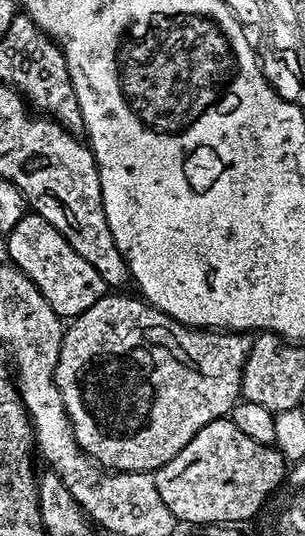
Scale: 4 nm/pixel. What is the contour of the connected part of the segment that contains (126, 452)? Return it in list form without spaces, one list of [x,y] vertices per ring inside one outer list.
[[[106,293],[98,301],[94,301],[94,305],[90,305],[90,309],[86,309],[86,313],[82,313],[77,319],[71,320],[67,324],[64,340],[62,341],[62,349],[58,353],[58,365],[56,366],[56,384],[58,389],[62,393],[62,405],[66,405],[66,413],[68,414],[68,420],[70,425],[74,429],[74,437],[78,441],[78,445],[93,461],[99,466],[115,473],[118,471],[147,471],[154,473],[162,465],[166,465],[166,461],[170,461],[175,455],[182,450],[185,445],[191,441],[193,437],[206,425],[210,425],[216,419],[223,419],[231,412],[232,408],[236,406],[238,400],[241,398],[240,385],[242,383],[242,373],[244,372],[244,366],[246,365],[246,357],[248,351],[252,347],[252,339],[245,337],[240,333],[225,333],[222,331],[210,331],[207,329],[197,329],[194,327],[188,327],[184,323],[180,323],[176,319],[172,319],[166,313],[162,313],[156,307],[151,307],[148,303],[144,302],[143,298],[135,297],[131,299],[130,296],[124,295],[128,293]]]

